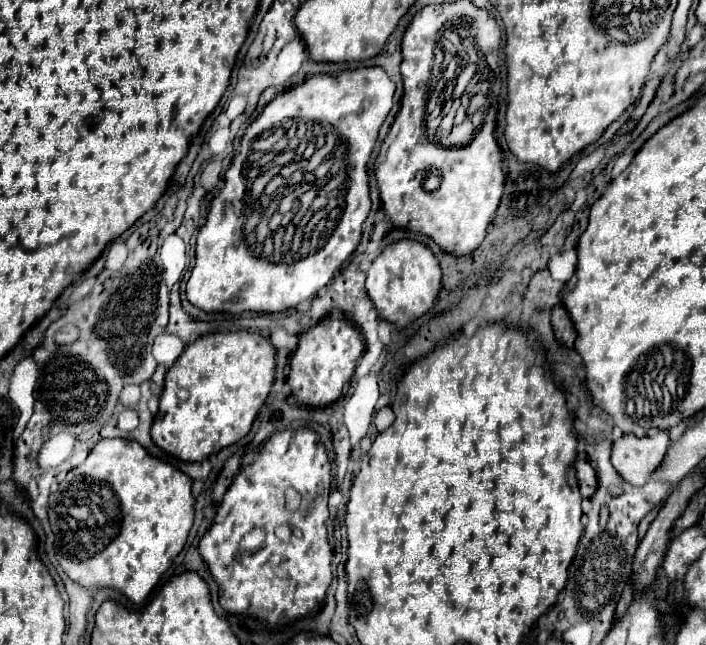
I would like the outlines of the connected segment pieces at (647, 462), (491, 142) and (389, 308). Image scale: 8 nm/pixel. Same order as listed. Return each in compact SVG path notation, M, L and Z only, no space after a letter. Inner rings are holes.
M651 432L645 438L621 436L613 444L611 464L617 474L633 484L643 486L651 472L657 470L669 448L669 432Z
M445 4L425 6L415 14L403 36L403 64L401 74L405 92L401 110L391 124L387 138L381 144L379 156L373 164L379 184L379 198L385 216L395 228L407 228L421 236L431 238L443 252L465 256L479 248L487 234L487 226L503 194L503 154L495 140L495 120L485 122L477 136L457 150L433 150L433 142L425 136L425 96L429 92L433 50L445 32ZM431 170L437 170L441 184L437 190L427 192L423 182Z
M399 240L387 246L371 264L365 288L377 314L391 322L397 330L405 330L411 322L435 306L441 290L441 268L425 244L417 240Z

